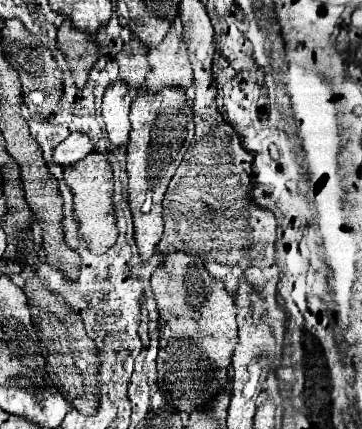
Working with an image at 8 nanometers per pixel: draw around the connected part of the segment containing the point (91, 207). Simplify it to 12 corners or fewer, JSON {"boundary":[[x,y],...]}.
{"boundary":[[90,153],[64,169],[80,237],[102,255],[118,237],[112,167]]}

